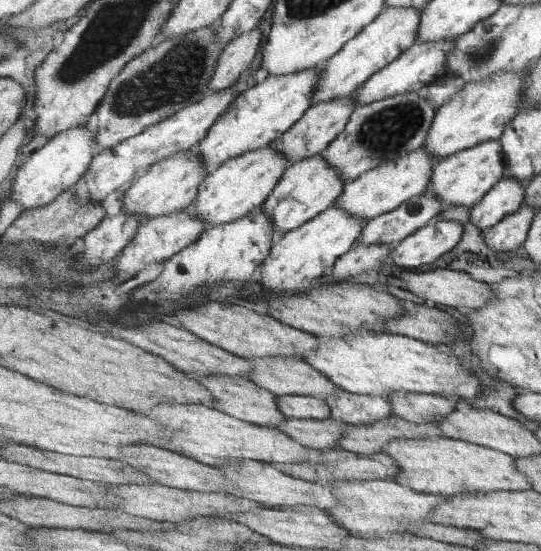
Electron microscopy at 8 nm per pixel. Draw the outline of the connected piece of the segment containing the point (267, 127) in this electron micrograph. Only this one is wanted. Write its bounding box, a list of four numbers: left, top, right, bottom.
[198,65,324,172]

